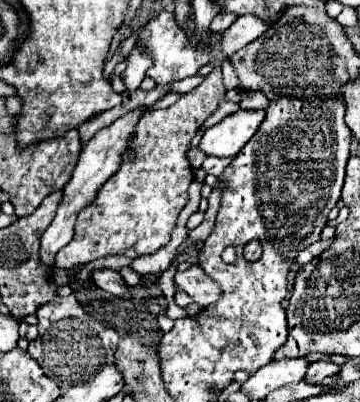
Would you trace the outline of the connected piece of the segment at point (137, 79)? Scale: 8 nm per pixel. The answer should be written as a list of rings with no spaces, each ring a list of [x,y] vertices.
[[[133,48],[131,54],[129,54],[127,68],[125,68],[125,72],[121,74],[125,88],[127,88],[127,90],[137,90],[139,84],[143,82],[143,78],[145,78],[147,68],[149,68],[151,64],[153,64],[153,62],[149,60],[149,56],[145,56],[145,54],[141,54],[137,48]]]

